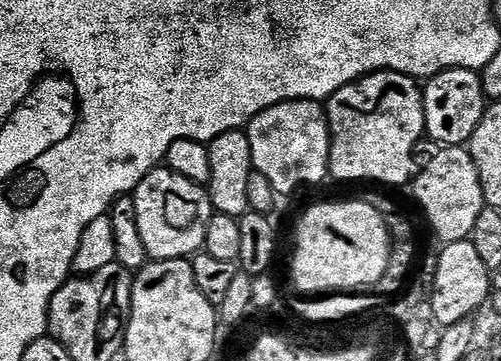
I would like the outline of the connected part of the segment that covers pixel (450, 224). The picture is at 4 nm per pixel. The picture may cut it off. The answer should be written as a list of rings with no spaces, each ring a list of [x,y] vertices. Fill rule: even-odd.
[[[447,146],[438,151],[422,170],[420,167],[416,171],[411,191],[417,197],[430,228],[442,238],[442,243],[463,242],[472,235],[479,212],[485,210],[483,184],[479,180],[475,160],[465,146]]]

